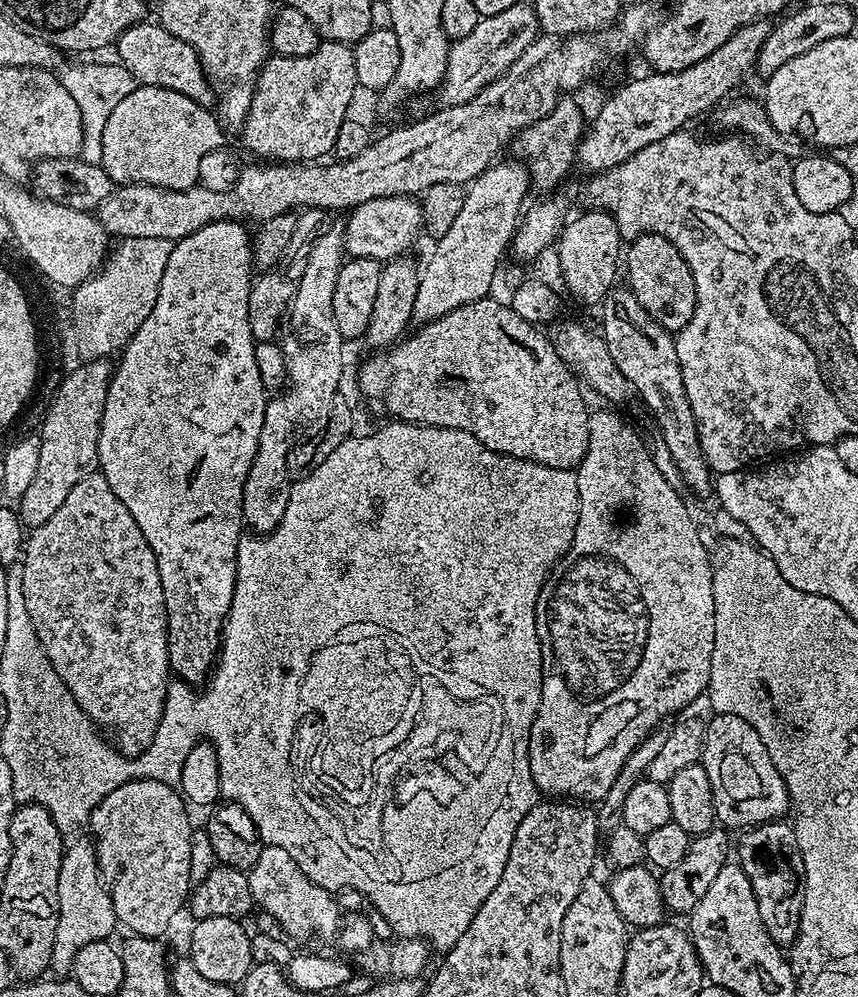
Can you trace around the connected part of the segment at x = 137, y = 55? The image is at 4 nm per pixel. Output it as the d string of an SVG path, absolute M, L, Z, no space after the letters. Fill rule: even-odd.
M158 22L148 23L130 26L116 39L115 59L124 67L125 72L135 78L137 85L174 90L204 107L211 107L216 100L216 90L204 72L196 51L182 42L182 38L174 38L174 34L170 34L170 30L166 30Z

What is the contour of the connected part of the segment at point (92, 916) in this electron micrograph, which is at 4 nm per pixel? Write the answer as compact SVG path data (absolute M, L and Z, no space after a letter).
M91 839L76 840L67 845L62 858L62 870L58 870L58 926L54 934L54 950L52 951L51 971L56 974L71 973L74 956L82 946L89 942L108 940L111 932L118 928L118 921L112 905L112 893L109 885L102 879L100 864L96 861L96 846Z

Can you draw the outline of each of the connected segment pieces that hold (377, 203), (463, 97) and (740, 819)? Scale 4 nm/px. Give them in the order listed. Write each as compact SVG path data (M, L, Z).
M415 195L383 196L370 202L362 202L347 213L348 221L342 224L344 250L349 257L371 258L387 262L403 256L408 247L421 235L424 223L420 201Z
M517 2L502 14L481 16L478 26L466 34L466 38L451 41L446 58L446 74L442 78L438 95L443 107L458 106L470 102L490 82L494 82L521 56L541 31L531 3Z
M716 714L711 718L704 729L700 763L714 790L717 821L728 830L747 830L787 817L790 812L788 786L782 774L778 774L758 730L754 730L746 718L734 714Z

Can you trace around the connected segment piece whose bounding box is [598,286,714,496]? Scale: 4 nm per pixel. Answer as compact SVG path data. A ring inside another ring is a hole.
M614 286L604 296L599 305L600 325L599 331L606 342L606 350L610 350L610 358L614 358L618 370L626 374L626 378L632 383L635 395L652 411L656 424L660 427L659 439L664 441L678 468L683 486L689 488L696 496L704 496L713 491L714 473L704 458L704 451L698 438L698 422L694 418L694 410L690 410L690 398L686 398L686 382L682 382L682 366L678 362L678 350L673 333L667 332L646 310L642 310L642 302L634 298L632 289L627 286Z

